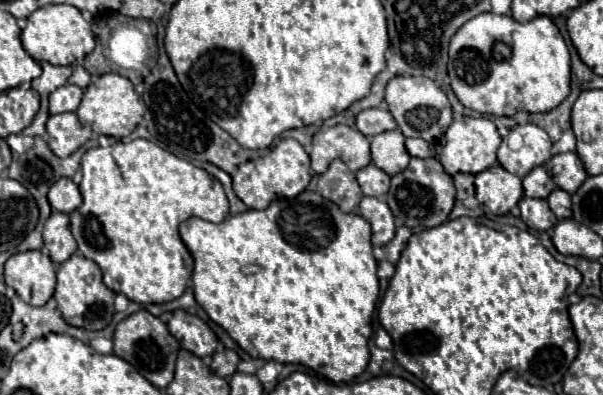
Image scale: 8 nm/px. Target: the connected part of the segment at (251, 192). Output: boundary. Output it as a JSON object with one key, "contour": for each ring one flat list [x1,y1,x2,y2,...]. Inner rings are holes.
{"contour":[[287,138,287,140,281,140,277,146,273,146,269,154,241,164,237,174,233,176,233,190,249,208,263,210,273,200,295,198,307,188,309,180,311,180,309,154,303,150,303,146,297,140]]}

